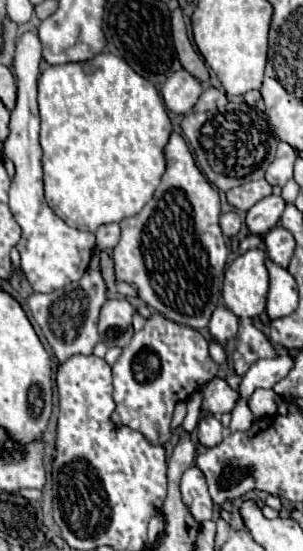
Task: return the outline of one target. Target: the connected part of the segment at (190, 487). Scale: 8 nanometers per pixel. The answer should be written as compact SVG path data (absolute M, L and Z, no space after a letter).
M190 467L182 475L180 489L182 489L182 501L186 503L188 511L198 523L212 519L214 503L210 499L210 493L206 491L206 479L202 479L202 473L198 471L198 467Z

